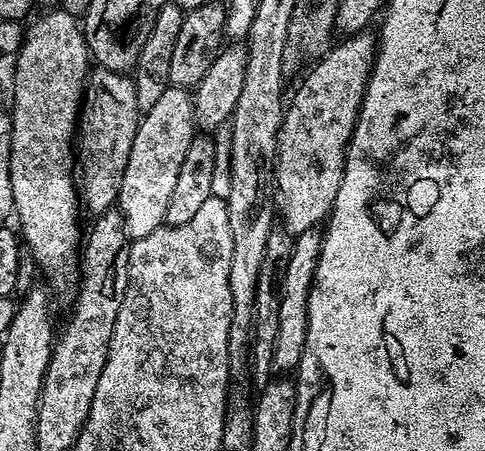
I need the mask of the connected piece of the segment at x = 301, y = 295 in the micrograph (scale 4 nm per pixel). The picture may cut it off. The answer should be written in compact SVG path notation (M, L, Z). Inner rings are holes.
M319 227L305 232L295 233L292 242L290 262L286 262L286 270L280 287L280 301L278 302L278 336L274 350L273 369L280 374L299 369L302 350L306 346L306 322L308 321L308 299L314 282L314 274L320 257L320 247L324 237Z

